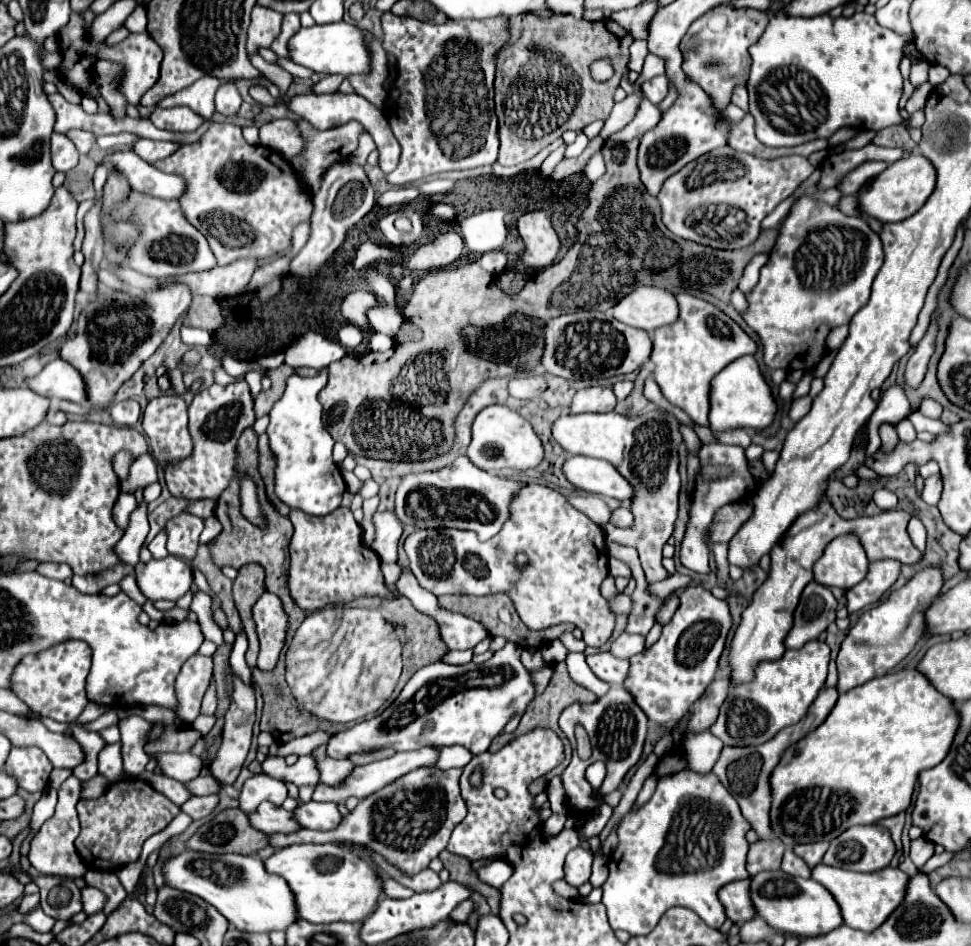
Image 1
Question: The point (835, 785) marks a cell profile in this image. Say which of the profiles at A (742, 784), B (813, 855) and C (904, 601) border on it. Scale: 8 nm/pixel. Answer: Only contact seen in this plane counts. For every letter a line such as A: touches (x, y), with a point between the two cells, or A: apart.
A: touches (782, 757)
B: touches (811, 842)
C: touches (865, 682)

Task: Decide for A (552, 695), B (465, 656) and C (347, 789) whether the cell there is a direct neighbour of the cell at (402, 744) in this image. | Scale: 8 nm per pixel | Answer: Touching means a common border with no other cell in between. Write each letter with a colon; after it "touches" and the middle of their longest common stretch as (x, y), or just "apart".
A: touches (528, 705)
B: touches (455, 664)
C: touches (419, 748)

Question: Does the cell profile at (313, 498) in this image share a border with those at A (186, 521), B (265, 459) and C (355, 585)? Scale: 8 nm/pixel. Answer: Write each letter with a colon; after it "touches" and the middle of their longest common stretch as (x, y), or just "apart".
A: apart
B: touches (272, 452)
C: touches (315, 514)

